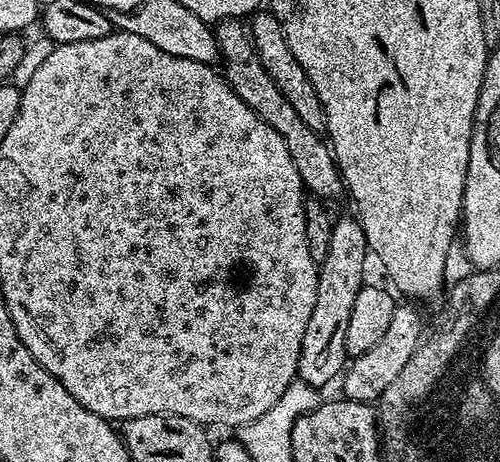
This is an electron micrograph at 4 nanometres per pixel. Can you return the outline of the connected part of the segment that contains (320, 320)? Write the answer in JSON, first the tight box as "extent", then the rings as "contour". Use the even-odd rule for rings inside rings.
{"extent":[296,215,370,389],"contour":[[[344,215],[341,219],[337,218],[333,222],[330,250],[319,263],[316,273],[318,293],[314,301],[314,313],[310,313],[310,325],[306,325],[306,333],[302,337],[302,349],[296,373],[302,382],[309,383],[317,389],[324,389],[336,374],[337,378],[345,370],[346,325],[350,325],[354,300],[366,286],[364,262],[370,259],[366,233],[362,229],[359,218],[349,215]]]}

